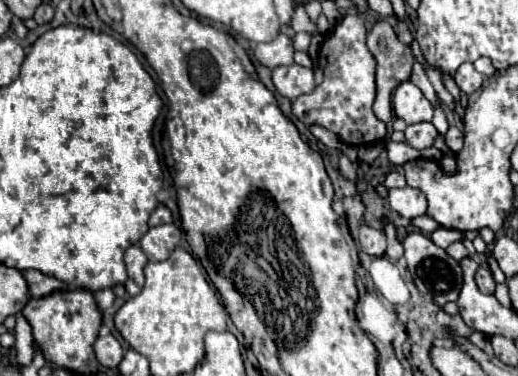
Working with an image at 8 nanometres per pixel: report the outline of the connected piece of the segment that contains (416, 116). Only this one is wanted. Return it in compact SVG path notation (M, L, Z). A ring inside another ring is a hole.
M405 81L395 89L391 105L393 105L395 117L403 119L409 125L431 121L433 117L433 105L425 99L421 89L411 81Z

